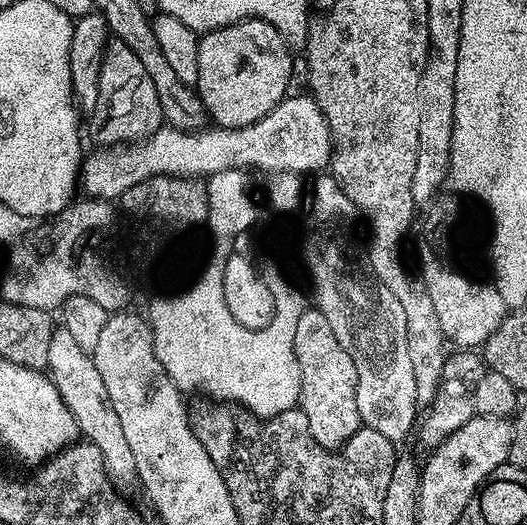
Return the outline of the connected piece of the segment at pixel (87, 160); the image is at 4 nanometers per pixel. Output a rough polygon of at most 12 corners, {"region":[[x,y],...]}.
{"region":[[287,96],[242,128],[164,124],[93,149],[91,199],[150,177],[256,166],[315,172],[333,140],[312,96]]}

